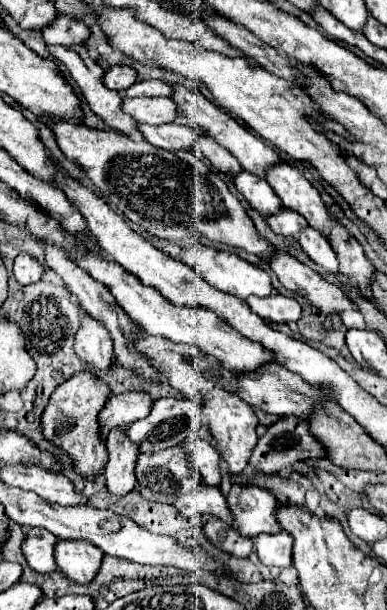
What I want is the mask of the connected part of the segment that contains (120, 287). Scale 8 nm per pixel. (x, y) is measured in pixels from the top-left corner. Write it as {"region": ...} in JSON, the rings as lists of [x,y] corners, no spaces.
{"region":[[[90,238],[90,242],[86,242],[86,258],[82,258],[82,254],[78,254],[78,250],[70,250],[70,256],[86,272],[90,272],[90,276],[94,280],[102,282],[104,286],[110,286],[110,292],[114,294],[114,298],[118,298],[118,304],[126,310],[130,320],[134,320],[144,332],[148,332],[152,336],[164,336],[164,338],[168,338],[172,342],[178,342],[178,344],[196,346],[204,354],[216,358],[228,370],[254,372],[260,366],[276,362],[276,358],[270,350],[260,346],[260,342],[254,342],[254,340],[248,340],[246,336],[242,336],[238,330],[234,330],[222,318],[218,318],[212,310],[190,308],[190,306],[174,306],[164,296],[160,296],[156,290],[150,290],[148,286],[142,286],[138,282],[138,278],[134,278],[132,274],[126,274],[126,270],[122,270],[116,262],[104,260],[100,256],[98,244],[94,242],[94,238]]]}

